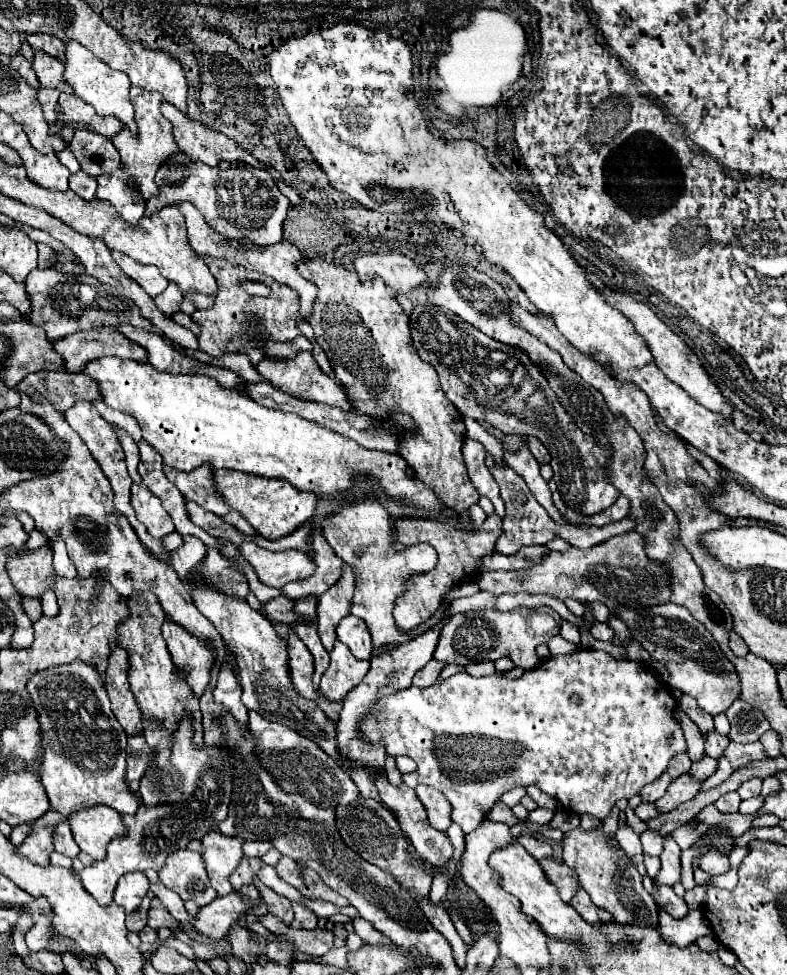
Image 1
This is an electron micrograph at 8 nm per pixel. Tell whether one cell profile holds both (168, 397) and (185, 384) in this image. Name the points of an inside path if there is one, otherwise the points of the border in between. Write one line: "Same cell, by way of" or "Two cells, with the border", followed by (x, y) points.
Same cell, by way of (178, 394)

